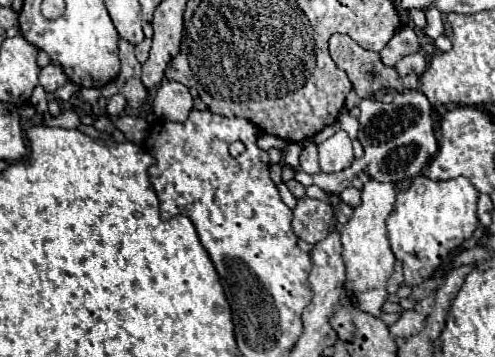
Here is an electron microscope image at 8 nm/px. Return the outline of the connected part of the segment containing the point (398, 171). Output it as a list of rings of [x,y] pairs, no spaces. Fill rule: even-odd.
[[[403,91],[397,93],[391,103],[379,103],[371,99],[363,99],[359,115],[359,141],[365,149],[361,159],[355,159],[353,165],[339,173],[315,173],[307,175],[303,171],[295,173],[295,179],[303,185],[317,185],[325,193],[339,195],[347,187],[361,189],[363,183],[373,177],[377,181],[401,181],[421,173],[423,165],[435,155],[437,141],[431,125],[431,105],[421,91]]]

